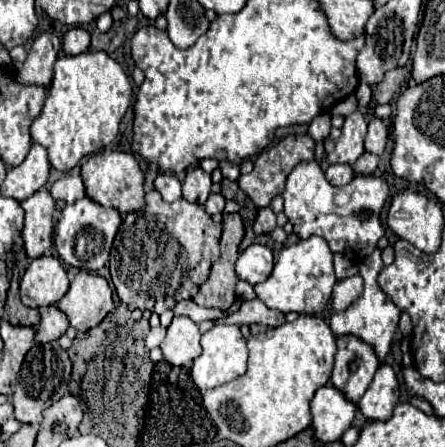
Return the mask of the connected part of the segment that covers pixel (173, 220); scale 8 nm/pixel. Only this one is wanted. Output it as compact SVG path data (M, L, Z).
M157 189L149 191L145 195L145 209L139 213L129 213L125 215L125 219L119 225L111 255L109 255L109 269L111 269L111 279L115 285L115 291L119 295L119 299L129 305L131 309L139 307L145 309L147 299L155 299L159 295L163 297L175 297L177 289L183 283L183 277L187 275L187 289L193 287L193 295L197 291L197 287L209 277L213 263L220 256L219 241L222 234L221 223L215 223L203 207L193 205L185 199L175 201L175 203L165 203L161 199L161 193L157 193Z

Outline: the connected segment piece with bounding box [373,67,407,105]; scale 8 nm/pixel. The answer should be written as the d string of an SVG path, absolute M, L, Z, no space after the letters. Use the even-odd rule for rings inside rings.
M397 67L397 69L385 73L385 79L383 79L381 83L377 83L375 89L373 89L373 99L375 99L379 105L391 103L393 97L395 97L395 93L399 91L401 83L405 81L405 77L407 77L407 75L405 75L405 69L403 69L403 67Z

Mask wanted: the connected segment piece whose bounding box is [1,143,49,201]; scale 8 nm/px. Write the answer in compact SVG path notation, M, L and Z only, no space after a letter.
M35 143L25 161L7 173L1 185L1 195L23 201L37 193L41 187L45 187L47 179L49 179L47 151Z

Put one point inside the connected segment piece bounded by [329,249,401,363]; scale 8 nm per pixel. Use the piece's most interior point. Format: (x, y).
(372, 318)

